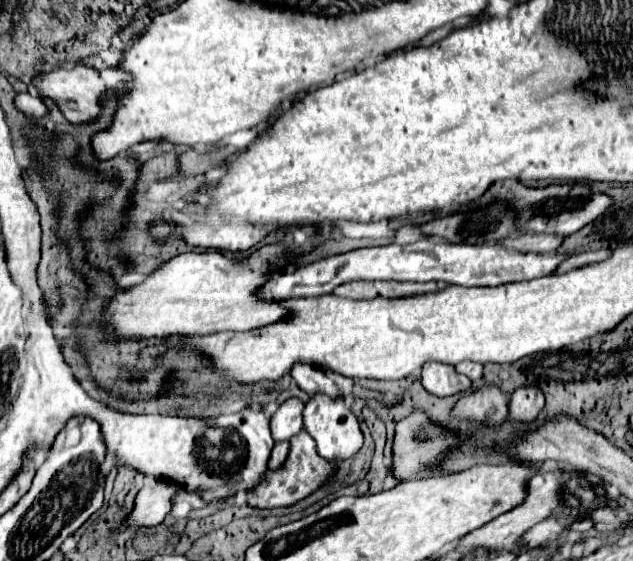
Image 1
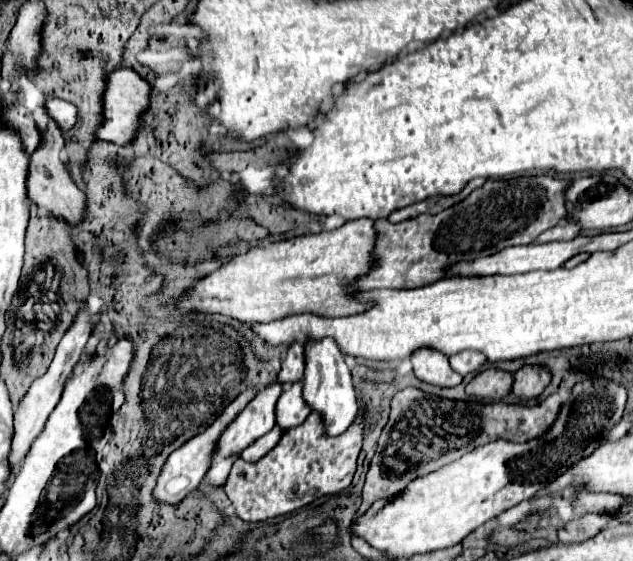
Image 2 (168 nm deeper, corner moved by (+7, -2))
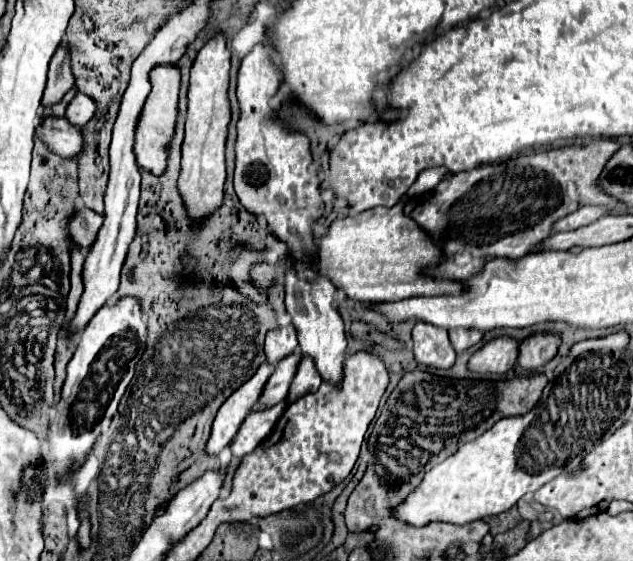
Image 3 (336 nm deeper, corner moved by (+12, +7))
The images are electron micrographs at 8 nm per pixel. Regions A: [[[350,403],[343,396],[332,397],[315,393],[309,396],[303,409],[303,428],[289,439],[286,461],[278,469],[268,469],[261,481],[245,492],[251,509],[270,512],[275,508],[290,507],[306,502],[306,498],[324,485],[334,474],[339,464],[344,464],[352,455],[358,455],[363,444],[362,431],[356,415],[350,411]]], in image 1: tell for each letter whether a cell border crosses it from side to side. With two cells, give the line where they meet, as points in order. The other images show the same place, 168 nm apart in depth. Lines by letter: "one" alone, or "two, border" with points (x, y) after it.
A: two, border (303, 428), (311, 436), (317, 452), (323, 458), (339, 463)

